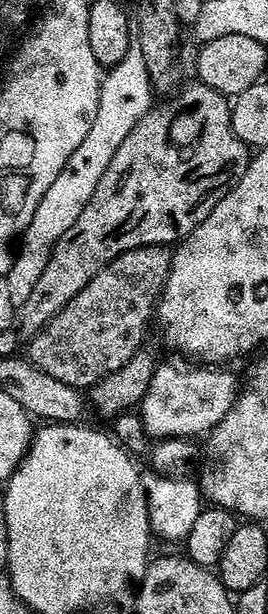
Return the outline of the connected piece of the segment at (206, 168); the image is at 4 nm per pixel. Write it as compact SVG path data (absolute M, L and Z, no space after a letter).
M201 83L183 84L173 95L167 96L163 105L151 104L149 111L138 120L136 127L128 131L128 139L116 147L116 155L112 155L112 163L104 170L100 183L96 183L96 191L92 191L92 199L88 199L88 207L80 211L76 223L60 235L52 255L48 259L48 267L40 274L32 292L18 309L17 331L22 339L35 337L39 330L51 319L112 259L124 255L124 251L132 251L145 245L173 246L196 228L240 183L244 171L250 165L251 146L243 143L232 131L230 122L231 102L227 94L216 91Z

